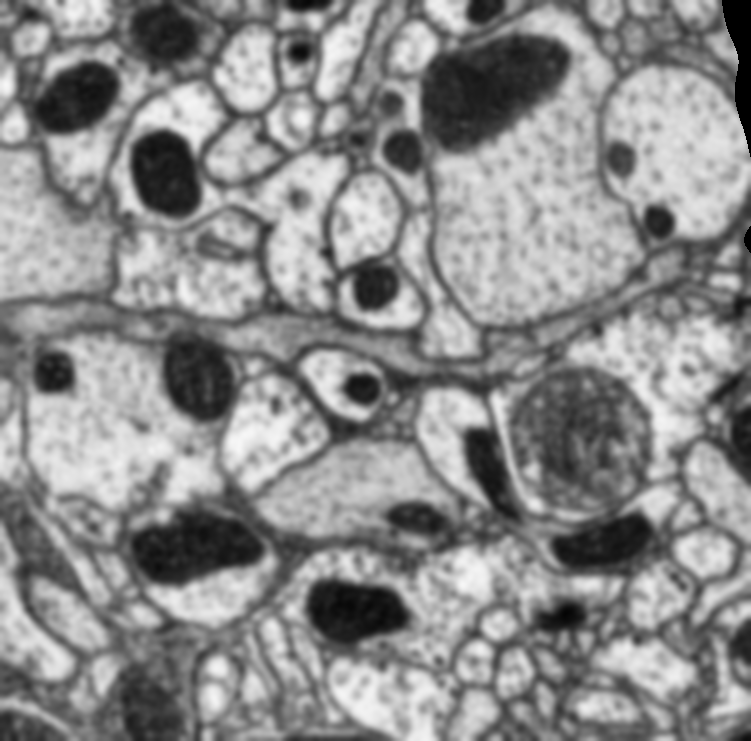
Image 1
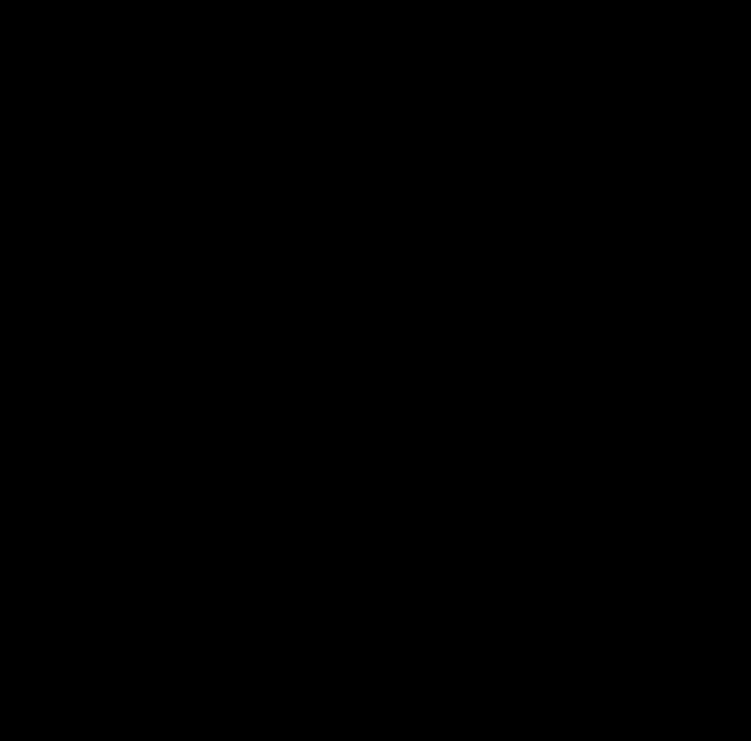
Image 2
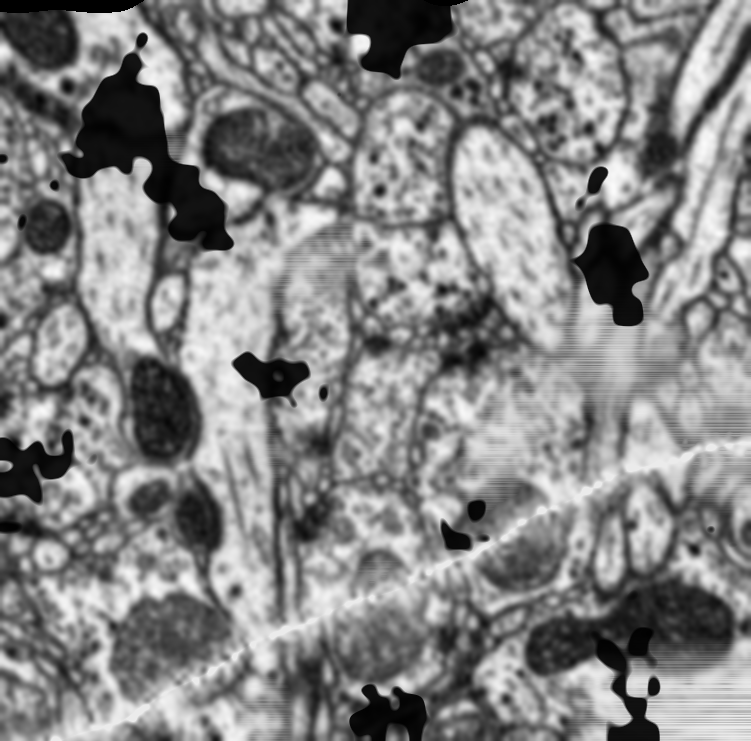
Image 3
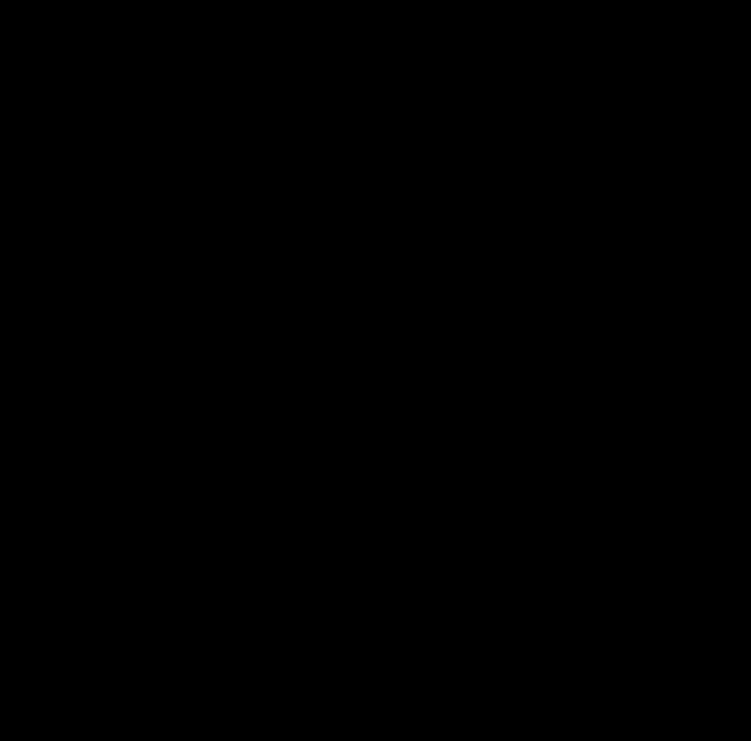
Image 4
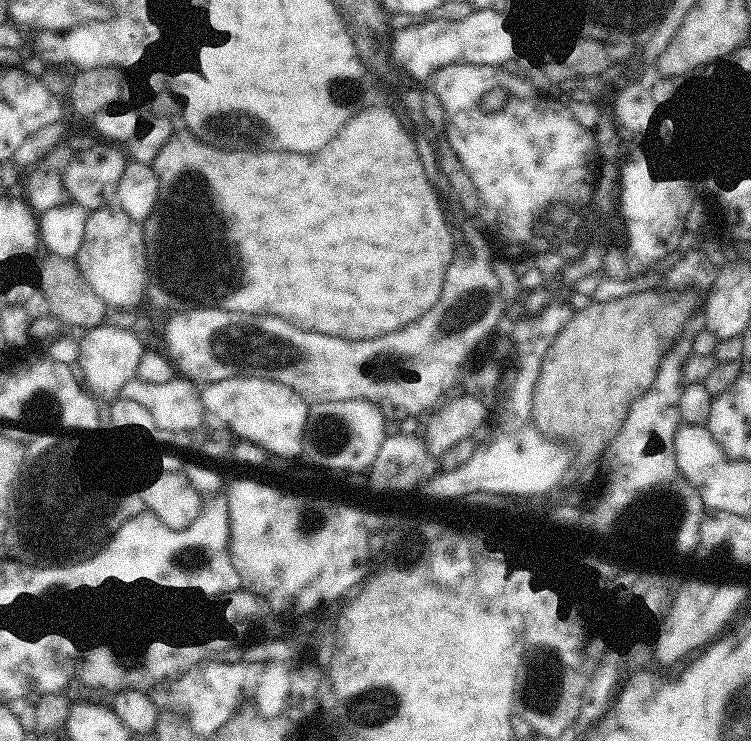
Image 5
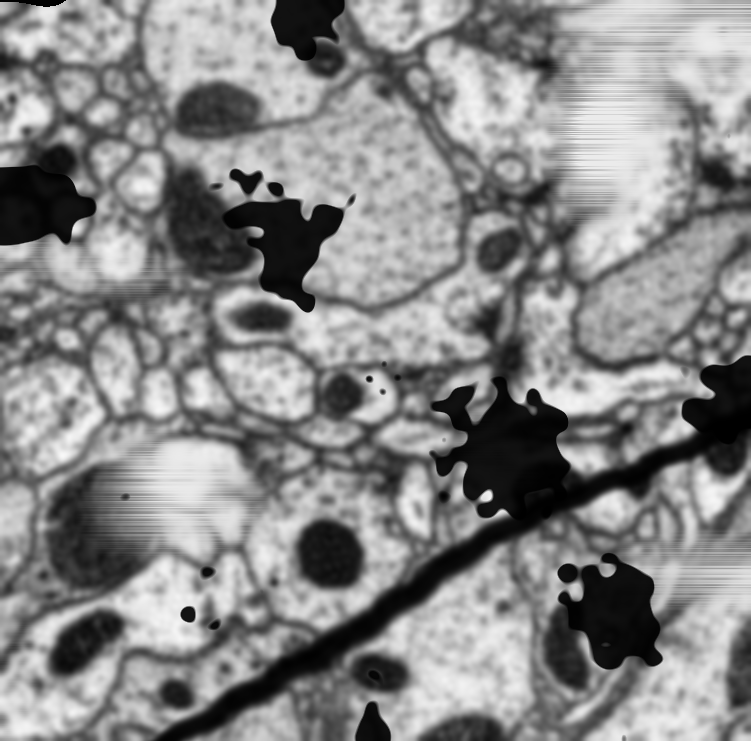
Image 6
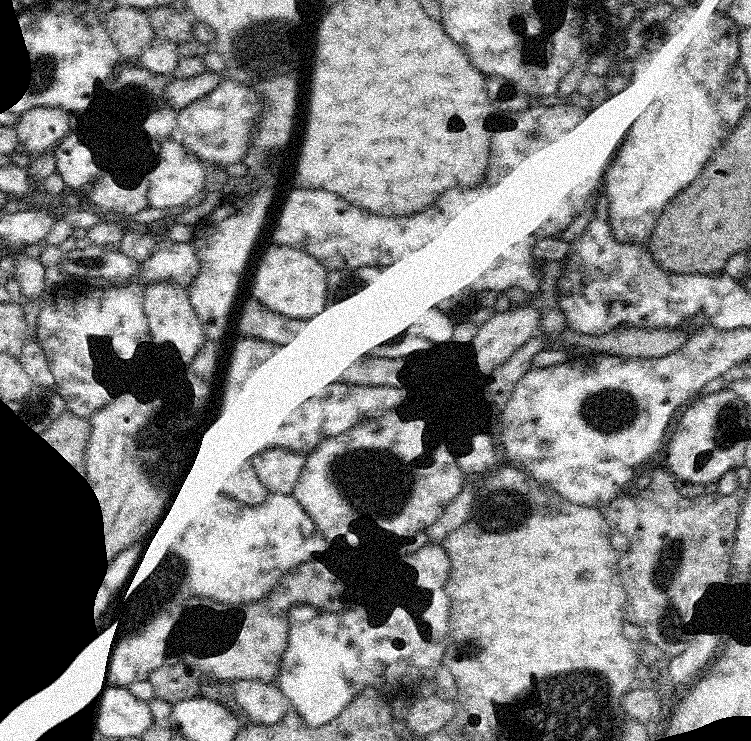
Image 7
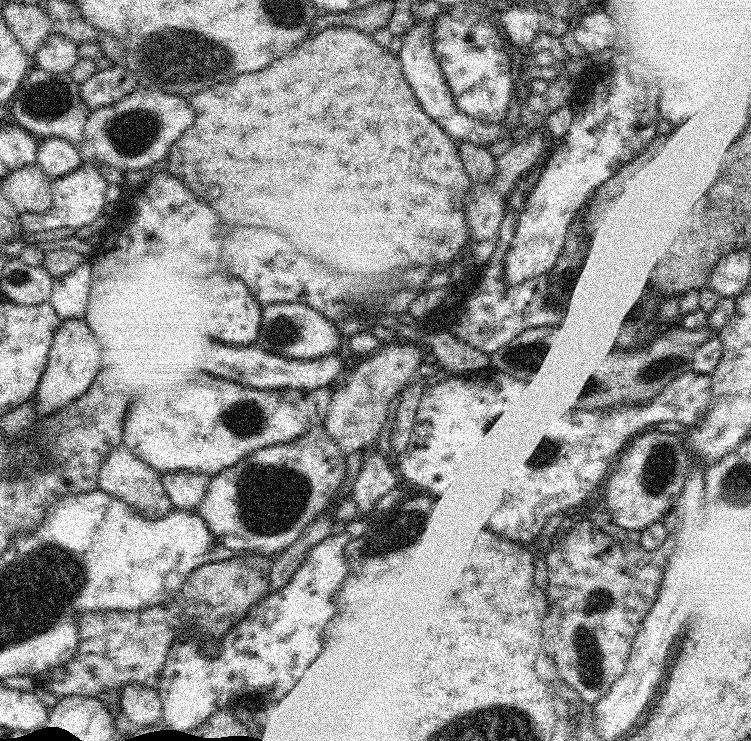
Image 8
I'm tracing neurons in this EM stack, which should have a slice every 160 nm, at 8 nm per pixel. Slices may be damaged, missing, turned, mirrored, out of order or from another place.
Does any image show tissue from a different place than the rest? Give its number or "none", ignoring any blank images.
3

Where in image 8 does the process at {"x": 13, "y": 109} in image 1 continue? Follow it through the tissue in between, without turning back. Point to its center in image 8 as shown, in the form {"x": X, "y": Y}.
{"x": 142, "y": 707}

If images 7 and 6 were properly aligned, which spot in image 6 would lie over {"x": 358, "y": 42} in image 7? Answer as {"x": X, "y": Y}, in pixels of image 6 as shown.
{"x": 347, "y": 136}

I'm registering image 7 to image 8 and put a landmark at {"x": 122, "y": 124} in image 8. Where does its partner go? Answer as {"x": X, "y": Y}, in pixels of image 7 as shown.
{"x": 219, "y": 121}

